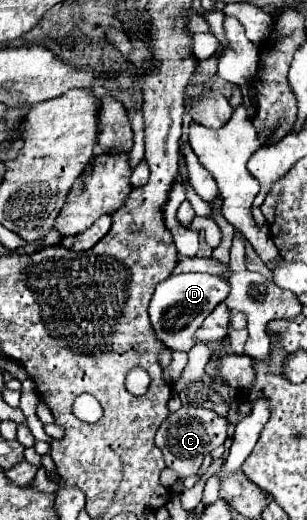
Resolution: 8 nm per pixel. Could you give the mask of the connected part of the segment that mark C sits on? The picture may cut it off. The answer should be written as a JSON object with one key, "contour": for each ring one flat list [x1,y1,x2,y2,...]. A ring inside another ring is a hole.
{"contour":[[182,406,178,412,172,412,158,428,156,446,162,450,166,466,172,468,178,474,178,478,188,478,200,470,204,458,212,450,224,444,228,436,226,430,228,430,228,420,220,418,216,412,206,410,206,408]]}

